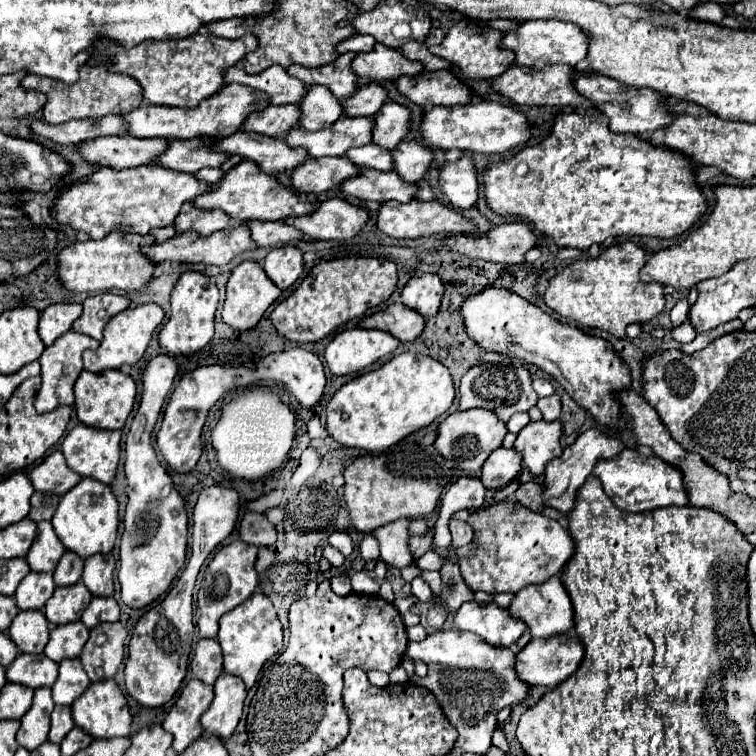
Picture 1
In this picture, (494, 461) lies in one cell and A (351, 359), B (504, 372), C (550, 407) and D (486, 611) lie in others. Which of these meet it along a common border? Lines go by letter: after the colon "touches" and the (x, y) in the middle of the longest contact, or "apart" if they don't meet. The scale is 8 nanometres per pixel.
A: apart
B: apart
C: apart
D: apart

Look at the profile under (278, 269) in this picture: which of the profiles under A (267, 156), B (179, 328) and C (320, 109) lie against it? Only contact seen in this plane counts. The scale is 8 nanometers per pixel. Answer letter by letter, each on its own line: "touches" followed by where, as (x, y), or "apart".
A: apart
B: apart
C: apart

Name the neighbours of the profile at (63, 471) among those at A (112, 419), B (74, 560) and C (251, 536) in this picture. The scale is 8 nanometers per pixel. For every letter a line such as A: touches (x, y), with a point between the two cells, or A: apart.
A: apart
B: apart
C: apart

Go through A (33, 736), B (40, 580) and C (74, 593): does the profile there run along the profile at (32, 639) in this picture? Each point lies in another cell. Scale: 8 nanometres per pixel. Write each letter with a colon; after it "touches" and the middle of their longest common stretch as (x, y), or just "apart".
A: apart
B: touches (31, 609)
C: touches (46, 618)

